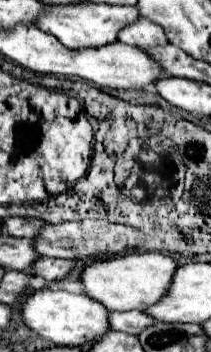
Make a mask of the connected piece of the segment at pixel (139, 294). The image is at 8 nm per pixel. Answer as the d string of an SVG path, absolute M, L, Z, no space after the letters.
M159 252L125 254L109 260L91 262L81 274L81 282L87 294L99 300L109 310L147 310L169 292L177 268L177 260L173 260L171 256L163 256Z

